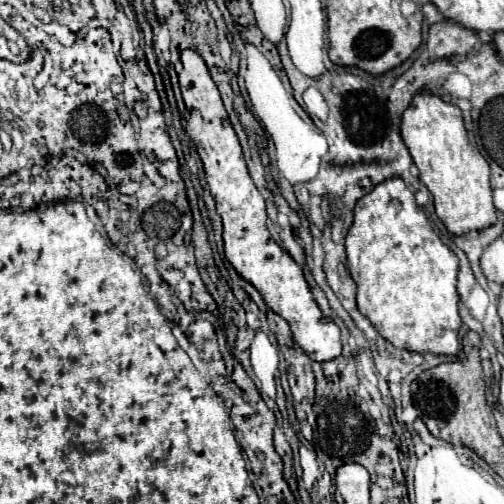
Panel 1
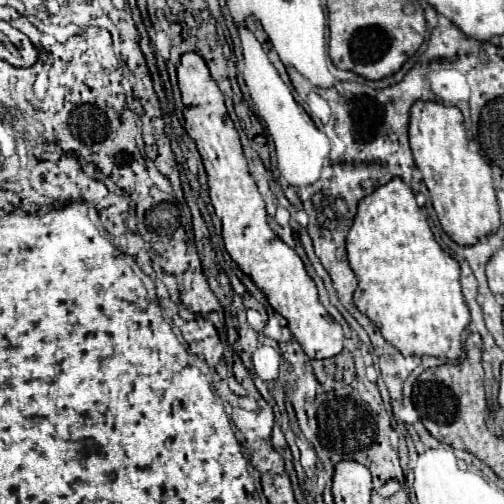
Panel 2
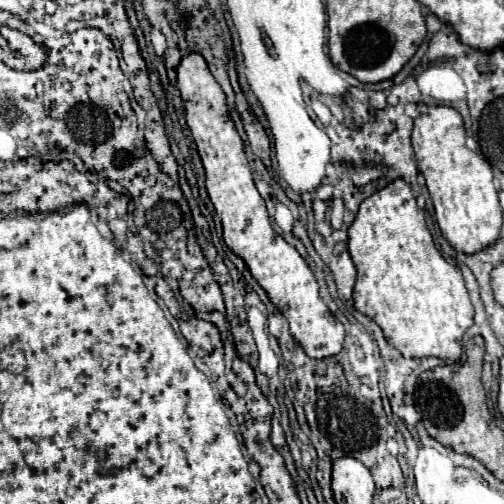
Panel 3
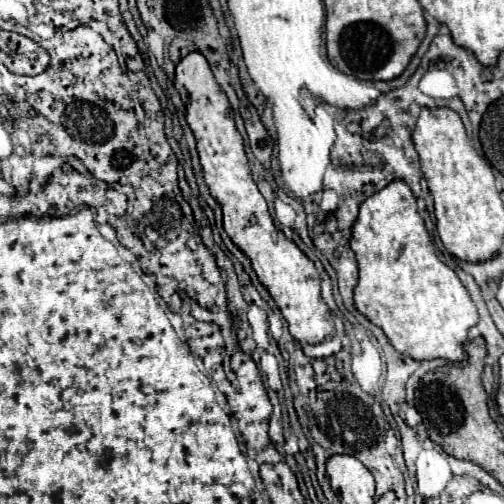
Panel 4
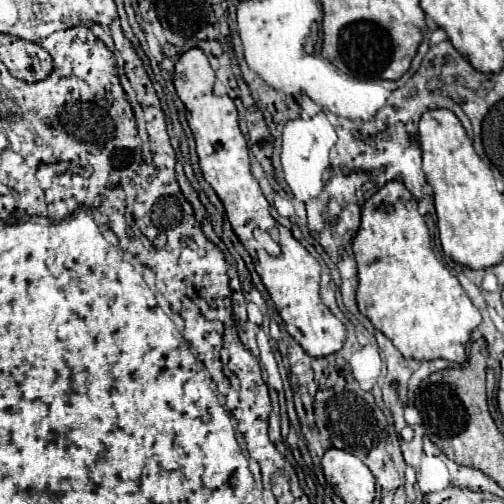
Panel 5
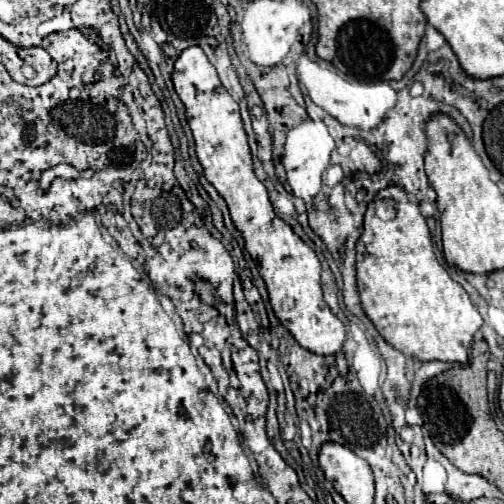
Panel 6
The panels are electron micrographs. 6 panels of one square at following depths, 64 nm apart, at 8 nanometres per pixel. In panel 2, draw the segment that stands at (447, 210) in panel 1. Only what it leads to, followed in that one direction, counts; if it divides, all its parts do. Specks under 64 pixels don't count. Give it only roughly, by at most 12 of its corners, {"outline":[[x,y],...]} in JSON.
{"outline":[[418,100],[410,134],[442,230],[500,226],[490,164],[456,106]]}

